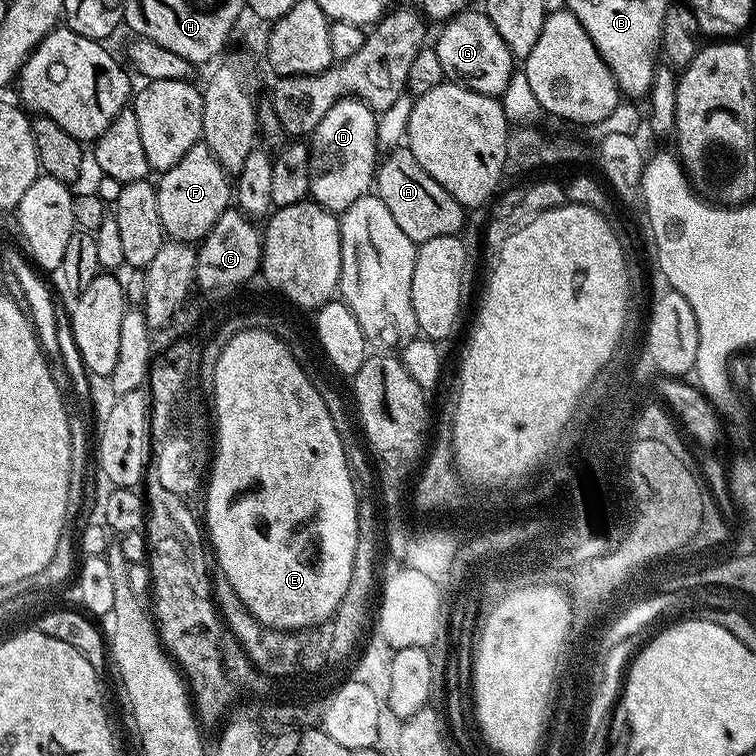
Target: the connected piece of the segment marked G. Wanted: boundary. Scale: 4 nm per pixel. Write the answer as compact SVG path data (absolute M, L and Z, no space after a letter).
M465 10L441 28L444 29L434 41L434 47L445 77L449 81L464 84L478 94L503 97L514 71L514 57L506 42L502 42L502 34L494 30L494 22L490 22L488 15L483 10Z

